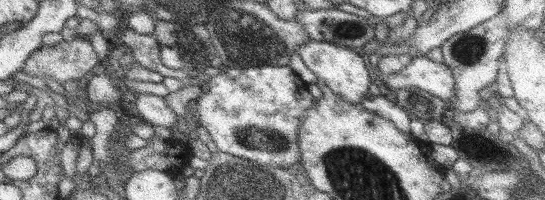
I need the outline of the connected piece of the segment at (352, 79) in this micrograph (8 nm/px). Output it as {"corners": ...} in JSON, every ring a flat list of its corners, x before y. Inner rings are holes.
{"corners":[[311,39,298,46,296,51,306,68,316,78,322,80,336,97,340,97,342,101,350,105,362,103,371,82,368,79,368,68,358,53,348,47,334,46,331,43,317,42]]}

